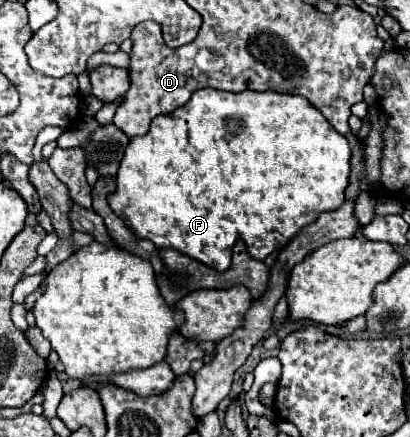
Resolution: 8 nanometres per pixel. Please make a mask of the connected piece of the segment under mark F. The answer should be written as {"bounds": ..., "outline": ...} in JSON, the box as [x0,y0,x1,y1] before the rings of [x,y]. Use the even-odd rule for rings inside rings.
{"bounds":[109,88,351,272],"outline":[[[201,88],[197,90],[191,100],[177,108],[175,112],[167,116],[157,116],[151,122],[151,130],[145,136],[133,138],[125,150],[123,164],[119,166],[119,176],[117,176],[117,190],[109,196],[109,206],[111,210],[135,232],[139,238],[151,240],[157,248],[175,248],[211,268],[217,268],[219,272],[227,270],[231,264],[231,252],[237,240],[243,240],[247,246],[247,252],[257,258],[265,260],[271,252],[279,250],[289,242],[289,238],[299,232],[303,226],[311,224],[317,220],[317,216],[325,210],[335,210],[345,202],[345,188],[349,184],[349,158],[351,158],[351,148],[345,136],[337,134],[331,124],[325,120],[325,116],[311,106],[303,96],[293,96],[293,94],[281,94],[275,90],[265,90],[265,92],[255,92],[255,90],[243,90],[239,94],[235,92],[223,92],[215,88]]]}

